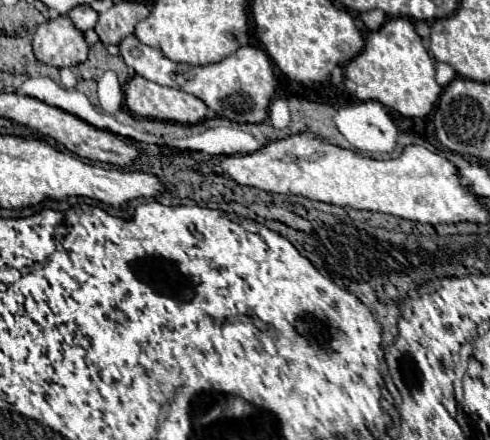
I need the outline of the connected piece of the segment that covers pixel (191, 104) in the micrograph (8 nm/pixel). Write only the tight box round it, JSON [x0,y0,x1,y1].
[126,76,210,124]

